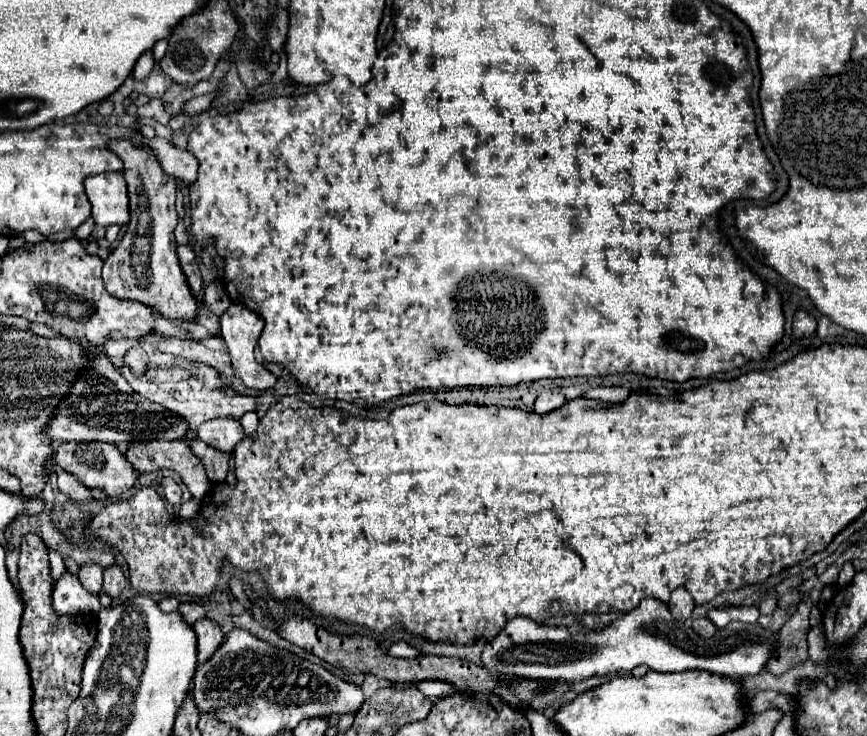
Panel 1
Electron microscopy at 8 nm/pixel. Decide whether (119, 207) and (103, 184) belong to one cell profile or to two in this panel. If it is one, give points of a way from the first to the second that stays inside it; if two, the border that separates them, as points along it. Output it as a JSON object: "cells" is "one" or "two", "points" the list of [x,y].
{"cells":"one","points":[[120,204],[101,198]]}

